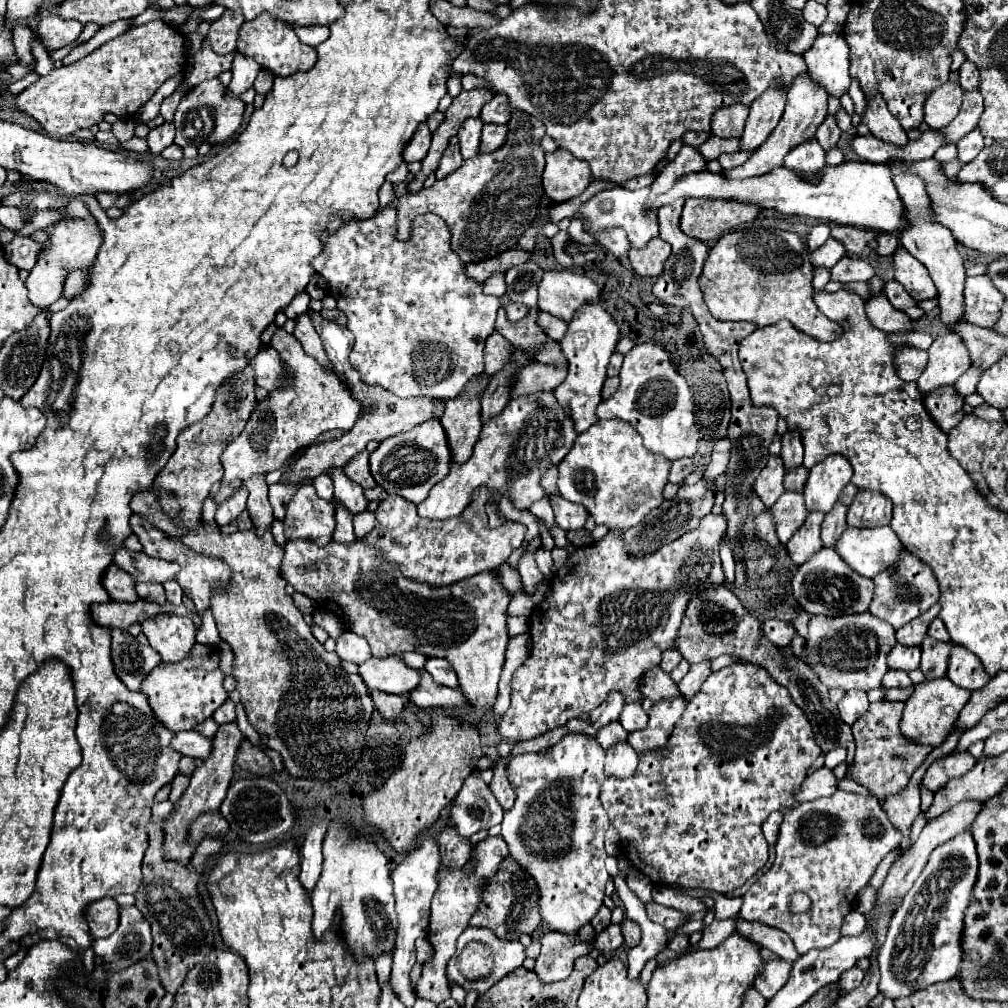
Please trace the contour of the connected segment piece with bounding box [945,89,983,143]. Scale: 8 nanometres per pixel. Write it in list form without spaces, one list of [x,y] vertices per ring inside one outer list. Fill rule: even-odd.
[[[979,89],[965,91],[959,115],[945,127],[945,133],[949,133],[949,137],[953,137],[953,141],[949,141],[949,143],[957,143],[957,139],[961,139],[961,135],[973,131],[979,123],[981,113],[983,113],[983,97],[981,97]]]

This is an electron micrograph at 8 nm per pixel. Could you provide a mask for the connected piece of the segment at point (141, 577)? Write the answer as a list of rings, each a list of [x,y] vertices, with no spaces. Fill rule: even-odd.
[[[119,547],[113,553],[113,563],[127,571],[135,581],[143,583],[165,583],[177,579],[179,565],[173,561],[163,561],[149,557],[145,551],[129,551],[125,547]]]

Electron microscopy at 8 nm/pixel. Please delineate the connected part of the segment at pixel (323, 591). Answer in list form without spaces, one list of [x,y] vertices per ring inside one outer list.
[[[287,541],[281,563],[281,577],[291,583],[295,591],[311,597],[315,603],[321,605],[323,599],[325,609],[337,613],[347,629],[369,641],[375,657],[387,657],[401,651],[419,651],[425,657],[447,659],[459,677],[463,695],[479,709],[491,709],[505,661],[505,649],[509,643],[507,607],[511,595],[505,591],[499,571],[485,571],[473,577],[473,581],[461,581],[445,589],[429,589],[429,585],[401,577],[397,569],[381,563],[379,559],[381,557],[377,557],[377,549],[365,549],[361,541],[351,547],[331,541],[321,549],[317,549],[317,545],[309,545],[309,541]]]

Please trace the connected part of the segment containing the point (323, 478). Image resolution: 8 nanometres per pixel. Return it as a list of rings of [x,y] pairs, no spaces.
[[[319,475],[313,479],[313,487],[317,489],[317,495],[325,501],[333,501],[333,481],[329,475]]]

